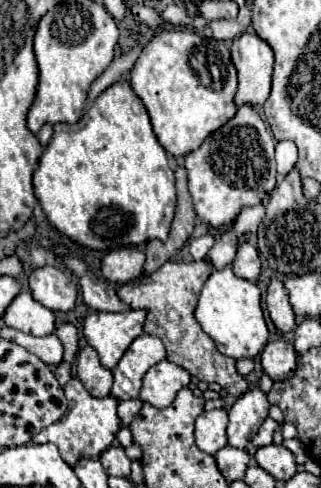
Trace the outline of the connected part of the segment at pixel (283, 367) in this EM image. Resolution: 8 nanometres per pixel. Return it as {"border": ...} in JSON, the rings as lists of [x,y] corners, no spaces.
{"border":[[[286,340],[268,342],[260,354],[262,372],[268,374],[274,382],[290,380],[296,370],[296,350]]]}

